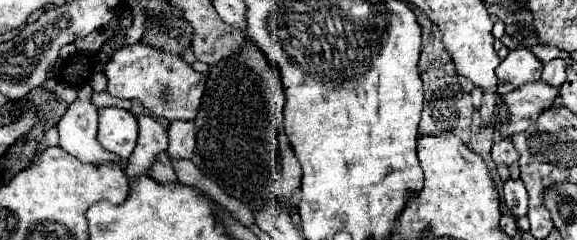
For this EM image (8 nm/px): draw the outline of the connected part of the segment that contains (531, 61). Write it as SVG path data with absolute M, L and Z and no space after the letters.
M517 48L511 50L509 56L497 66L497 92L507 94L515 88L541 80L543 64L537 60L537 56L529 48Z

